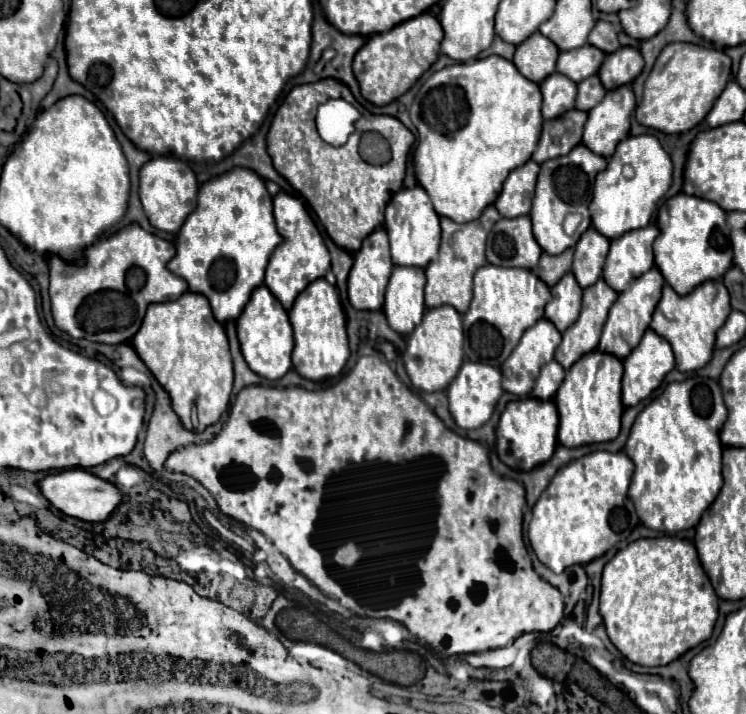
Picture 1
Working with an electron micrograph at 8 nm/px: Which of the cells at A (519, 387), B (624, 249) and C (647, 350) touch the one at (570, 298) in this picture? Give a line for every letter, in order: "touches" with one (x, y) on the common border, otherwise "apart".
A: touches (553, 323)
B: apart
C: apart

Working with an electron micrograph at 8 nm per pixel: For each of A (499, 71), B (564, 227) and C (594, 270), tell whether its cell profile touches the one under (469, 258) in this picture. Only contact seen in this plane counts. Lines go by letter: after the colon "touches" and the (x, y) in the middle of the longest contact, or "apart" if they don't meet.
A: touches (469, 221)
B: apart
C: apart

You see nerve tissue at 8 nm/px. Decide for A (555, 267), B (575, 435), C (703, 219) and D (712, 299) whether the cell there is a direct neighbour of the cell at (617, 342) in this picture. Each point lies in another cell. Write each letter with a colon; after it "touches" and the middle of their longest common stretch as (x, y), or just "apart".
A: apart
B: touches (609, 353)
C: touches (662, 275)
D: touches (656, 306)

